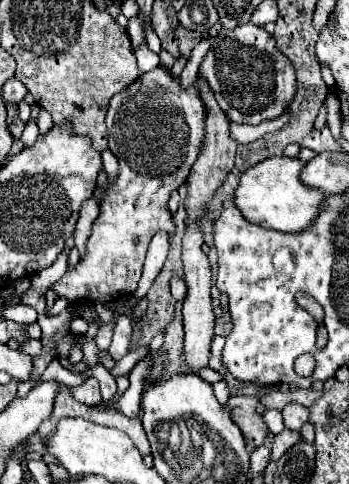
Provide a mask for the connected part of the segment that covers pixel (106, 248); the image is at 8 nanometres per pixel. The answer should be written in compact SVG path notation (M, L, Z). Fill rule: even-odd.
M160 66L152 72L142 74L134 84L130 84L126 90L122 90L110 100L106 126L110 138L110 152L120 162L120 176L114 188L110 188L100 202L100 216L92 224L92 234L86 242L84 258L76 266L68 268L68 272L52 286L58 298L66 298L70 306L74 306L88 300L92 292L96 292L96 300L114 300L136 290L138 280L142 276L146 248L152 236L158 230L166 230L170 236L174 234L174 222L168 210L168 200L170 194L186 182L190 168L198 158L198 150L204 140L204 116L206 108L198 96L198 90L194 86L182 90L178 78L172 78L170 72Z

